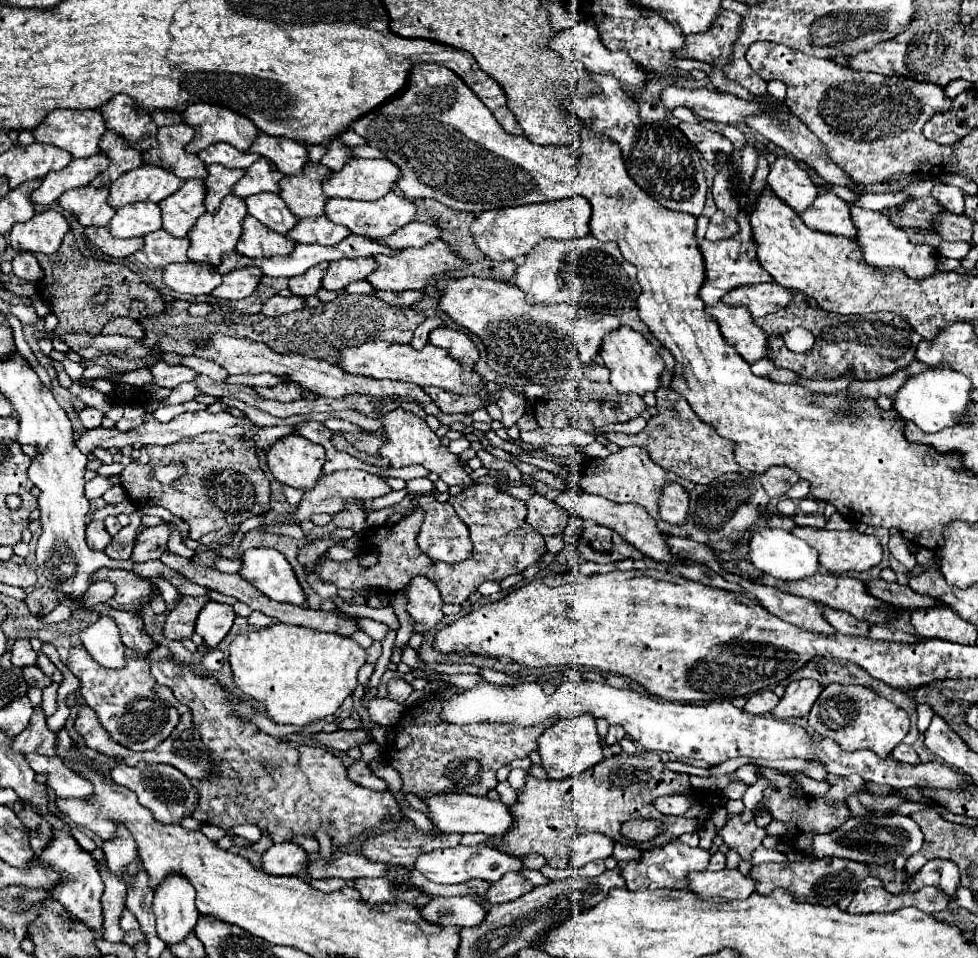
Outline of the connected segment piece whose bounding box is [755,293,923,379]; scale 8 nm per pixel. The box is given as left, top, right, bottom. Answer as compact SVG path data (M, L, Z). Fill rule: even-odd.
M797 293L797 297L785 309L755 319L755 323L767 333L777 333L777 337L769 339L769 359L777 367L791 369L807 379L835 379L849 371L853 371L857 379L881 379L897 369L907 367L915 359L917 345L923 341L923 337L917 335L917 331L905 321L905 317L897 317L889 311L841 317L837 313L825 313L811 297L805 297L803 293ZM793 327L805 327L815 335L815 345L811 351L791 353L787 349L781 335Z

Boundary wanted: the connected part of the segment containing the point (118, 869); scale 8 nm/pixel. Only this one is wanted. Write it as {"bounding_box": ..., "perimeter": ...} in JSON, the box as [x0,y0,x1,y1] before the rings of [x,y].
{"bounding_box":[103,825,139,879],"perimeter":[[[117,825],[115,837],[107,839],[103,843],[103,851],[107,857],[107,865],[111,869],[113,875],[117,875],[119,879],[125,879],[127,867],[135,861],[139,861],[139,853],[137,853],[137,843],[133,841],[131,833],[123,827]]]}

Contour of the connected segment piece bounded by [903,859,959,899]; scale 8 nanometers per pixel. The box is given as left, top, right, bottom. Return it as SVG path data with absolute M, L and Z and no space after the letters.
M933 859L921 871L917 871L915 875L909 875L905 879L905 889L903 891L911 893L911 891L917 891L925 885L935 885L935 887L943 889L945 893L949 893L951 899L955 899L955 889L959 885L957 865L953 865L953 861Z

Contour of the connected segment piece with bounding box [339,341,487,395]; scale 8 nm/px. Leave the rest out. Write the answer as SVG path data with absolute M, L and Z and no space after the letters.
M369 341L359 347L343 349L339 357L339 367L351 375L407 381L421 387L433 385L433 387L439 387L451 393L461 393L461 395L473 395L473 389L477 389L477 385L487 385L477 371L469 367L461 367L455 359L447 355L445 349L433 347L431 343L425 345L425 349L413 349L411 345L399 345L389 341Z

